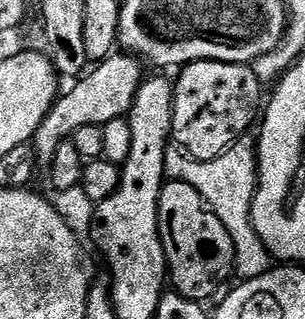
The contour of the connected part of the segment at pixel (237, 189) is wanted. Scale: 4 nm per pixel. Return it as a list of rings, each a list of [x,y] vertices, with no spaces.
[[[249,136],[232,142],[219,156],[199,160],[176,144],[165,149],[165,173],[174,182],[191,184],[227,228],[236,250],[234,273],[249,281],[263,275],[273,266],[273,257],[252,223],[253,197],[257,195],[257,148]]]

